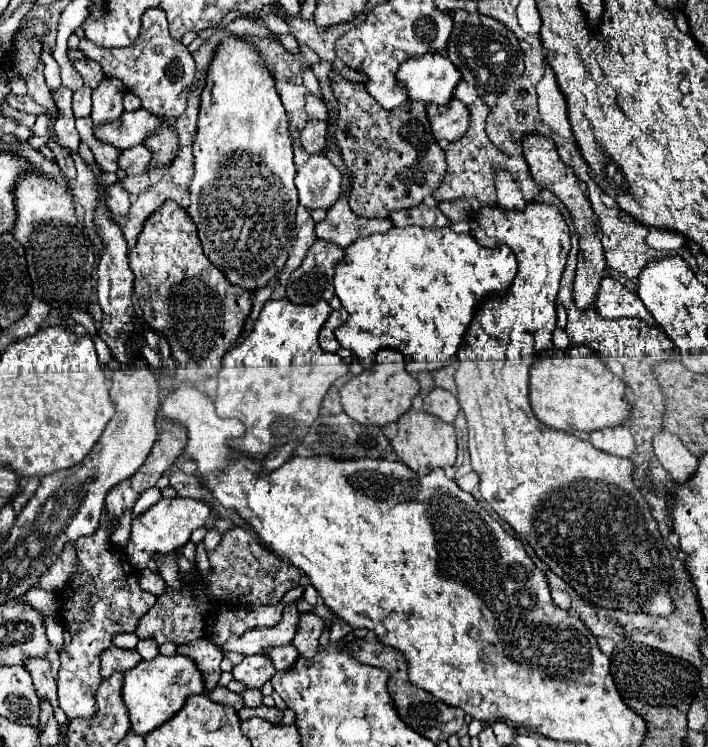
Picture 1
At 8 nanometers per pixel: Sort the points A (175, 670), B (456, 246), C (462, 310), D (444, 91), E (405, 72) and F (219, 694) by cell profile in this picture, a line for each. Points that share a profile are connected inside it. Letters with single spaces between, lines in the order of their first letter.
A
B C
D E
F

